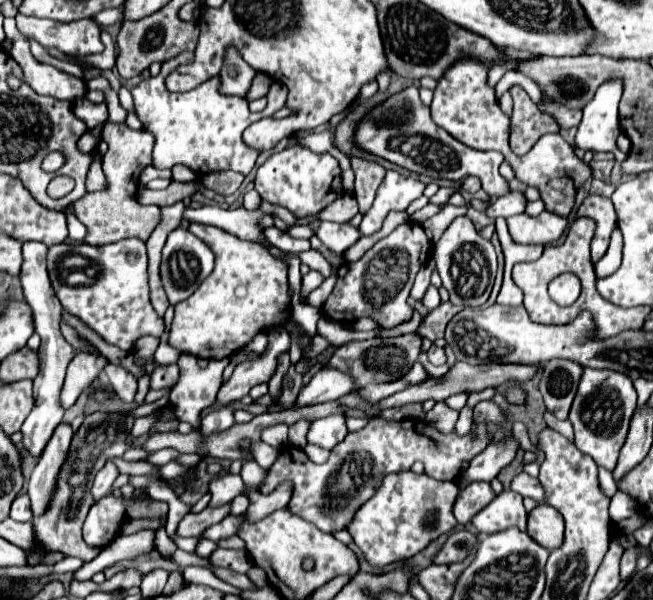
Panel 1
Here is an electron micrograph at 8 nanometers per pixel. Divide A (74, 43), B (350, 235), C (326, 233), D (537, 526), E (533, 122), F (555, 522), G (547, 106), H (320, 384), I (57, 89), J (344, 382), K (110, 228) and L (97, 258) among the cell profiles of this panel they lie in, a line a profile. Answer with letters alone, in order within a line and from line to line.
A
B C
D F
E
G
H J
I
K
L

